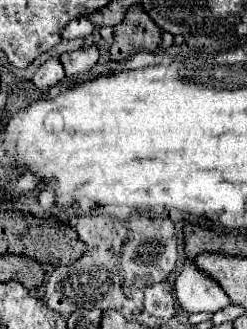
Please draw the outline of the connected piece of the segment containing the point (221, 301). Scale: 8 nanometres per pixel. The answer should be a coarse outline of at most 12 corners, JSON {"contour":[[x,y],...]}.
{"contour":[[193,261],[175,279],[187,313],[215,313],[231,303],[221,285]]}

